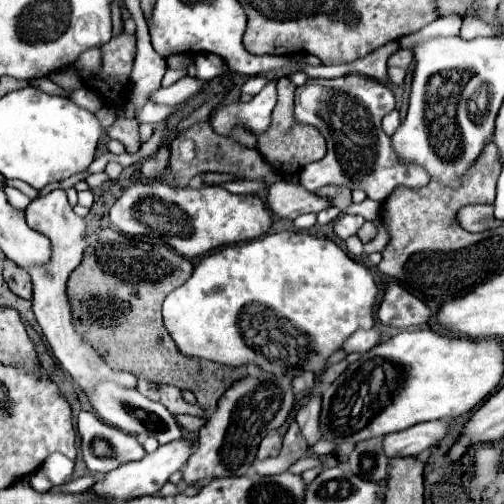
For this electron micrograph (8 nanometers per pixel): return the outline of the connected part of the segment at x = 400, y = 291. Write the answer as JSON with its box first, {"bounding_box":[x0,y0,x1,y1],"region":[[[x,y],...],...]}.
{"bounding_box":[377,283,433,329],"region":[[[397,283],[387,285],[385,297],[377,311],[377,317],[383,325],[391,325],[399,329],[423,325],[431,319],[431,315],[433,311],[427,307],[425,301],[417,299]]]}

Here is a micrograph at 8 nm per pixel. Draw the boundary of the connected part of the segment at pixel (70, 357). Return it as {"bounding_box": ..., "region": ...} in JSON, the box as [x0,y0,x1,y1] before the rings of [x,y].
{"bounding_box":[25,189,137,391],"region":[[[55,189],[53,193],[47,193],[43,197],[37,197],[29,203],[25,209],[27,225],[35,229],[37,233],[49,237],[51,241],[51,259],[45,265],[35,265],[29,269],[33,285],[32,310],[39,321],[44,337],[47,337],[53,355],[59,359],[63,369],[77,381],[77,385],[83,391],[91,391],[99,381],[113,381],[121,387],[135,387],[137,379],[131,373],[115,373],[109,369],[109,365],[83,341],[71,325],[71,307],[67,301],[67,289],[65,283],[71,275],[71,271],[81,263],[83,253],[87,249],[85,243],[85,221],[77,217],[67,201],[67,195],[63,189]]]}

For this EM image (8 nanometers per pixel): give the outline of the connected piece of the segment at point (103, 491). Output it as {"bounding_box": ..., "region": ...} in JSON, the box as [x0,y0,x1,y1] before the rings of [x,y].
{"bounding_box":[91,437,193,503],"region":[[[181,437],[177,441],[171,441],[171,443],[165,443],[165,445],[159,445],[159,449],[155,453],[145,455],[143,459],[139,459],[135,463],[121,465],[119,469],[107,473],[91,489],[91,493],[97,493],[99,497],[111,497],[115,503],[127,501],[131,497],[141,497],[141,495],[157,495],[159,489],[165,485],[165,481],[169,481],[169,477],[187,463],[191,453],[193,453],[193,441],[185,439],[185,437]]]}

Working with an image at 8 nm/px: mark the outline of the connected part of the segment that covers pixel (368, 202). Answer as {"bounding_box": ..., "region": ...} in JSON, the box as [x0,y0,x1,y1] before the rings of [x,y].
{"bounding_box":[345,198,381,220],"region":[[[366,198],[361,203],[352,203],[346,210],[345,214],[351,214],[351,215],[361,215],[366,220],[372,220],[378,218],[379,216],[379,209],[381,204],[373,201],[371,199]]]}

